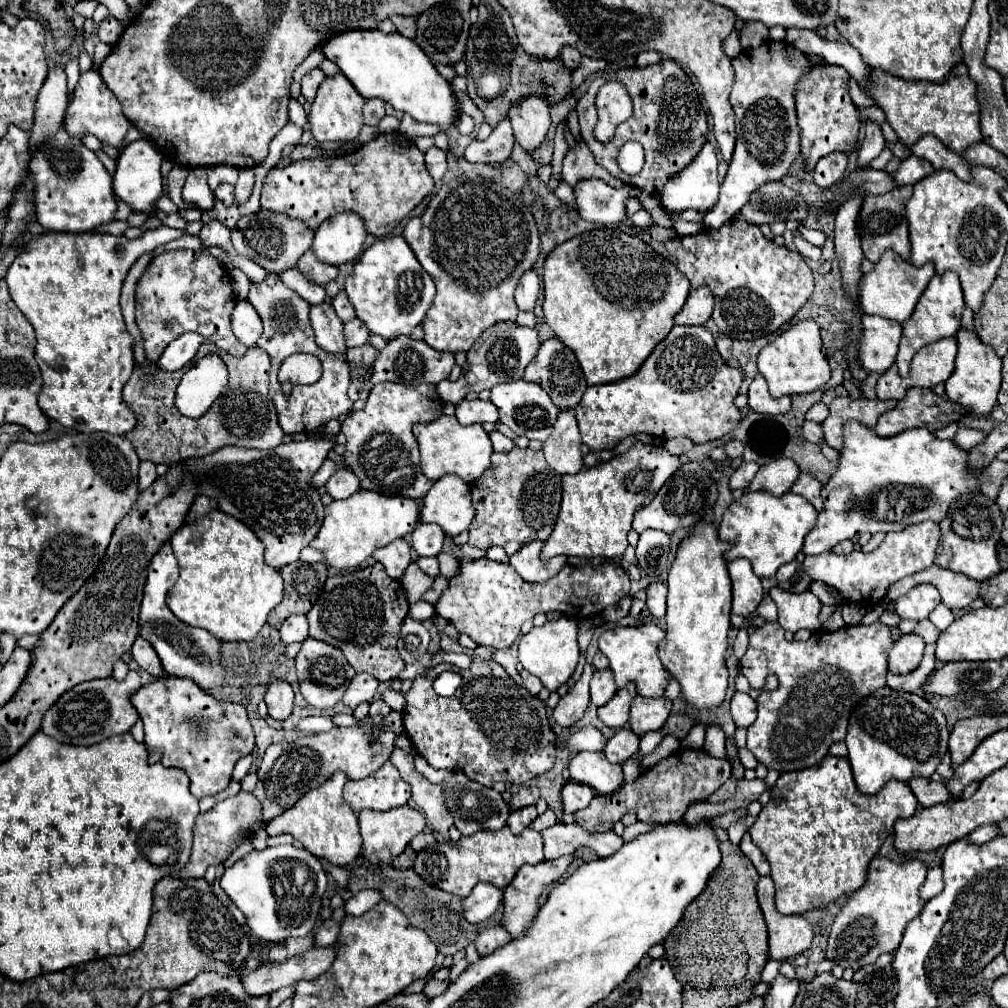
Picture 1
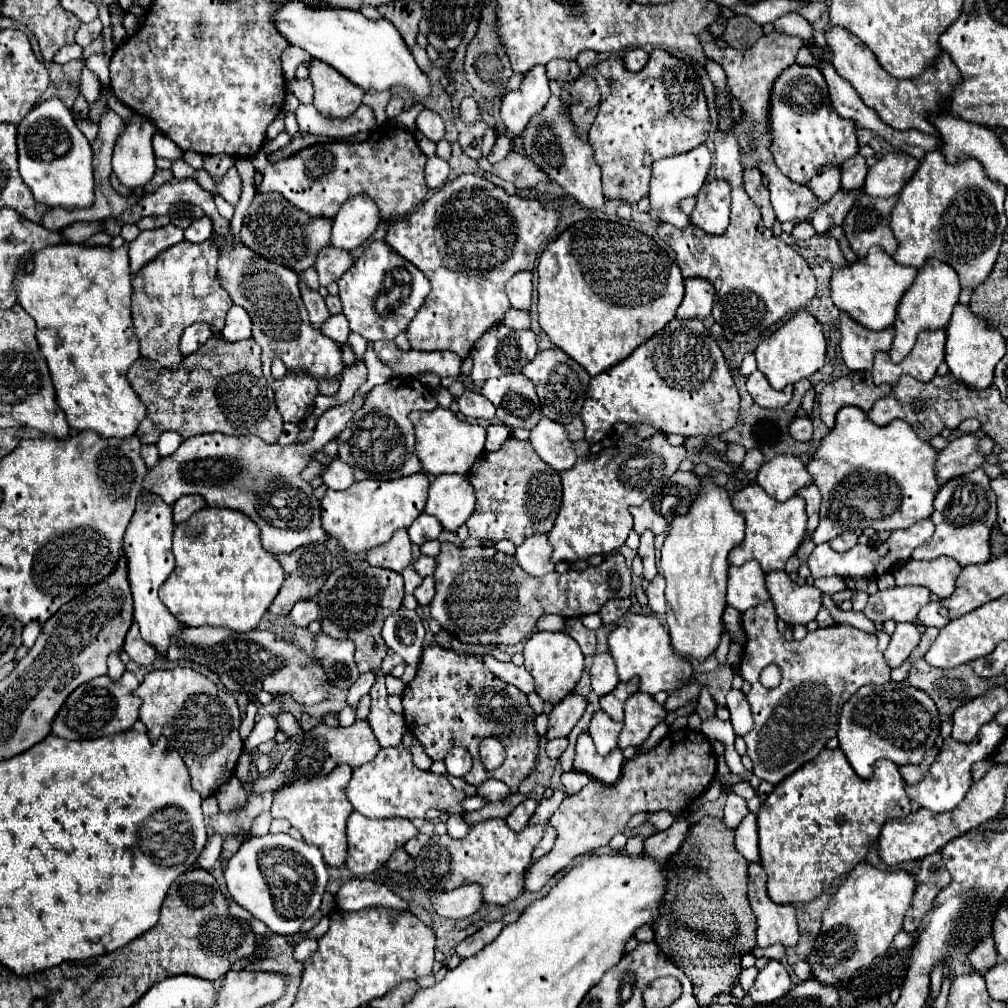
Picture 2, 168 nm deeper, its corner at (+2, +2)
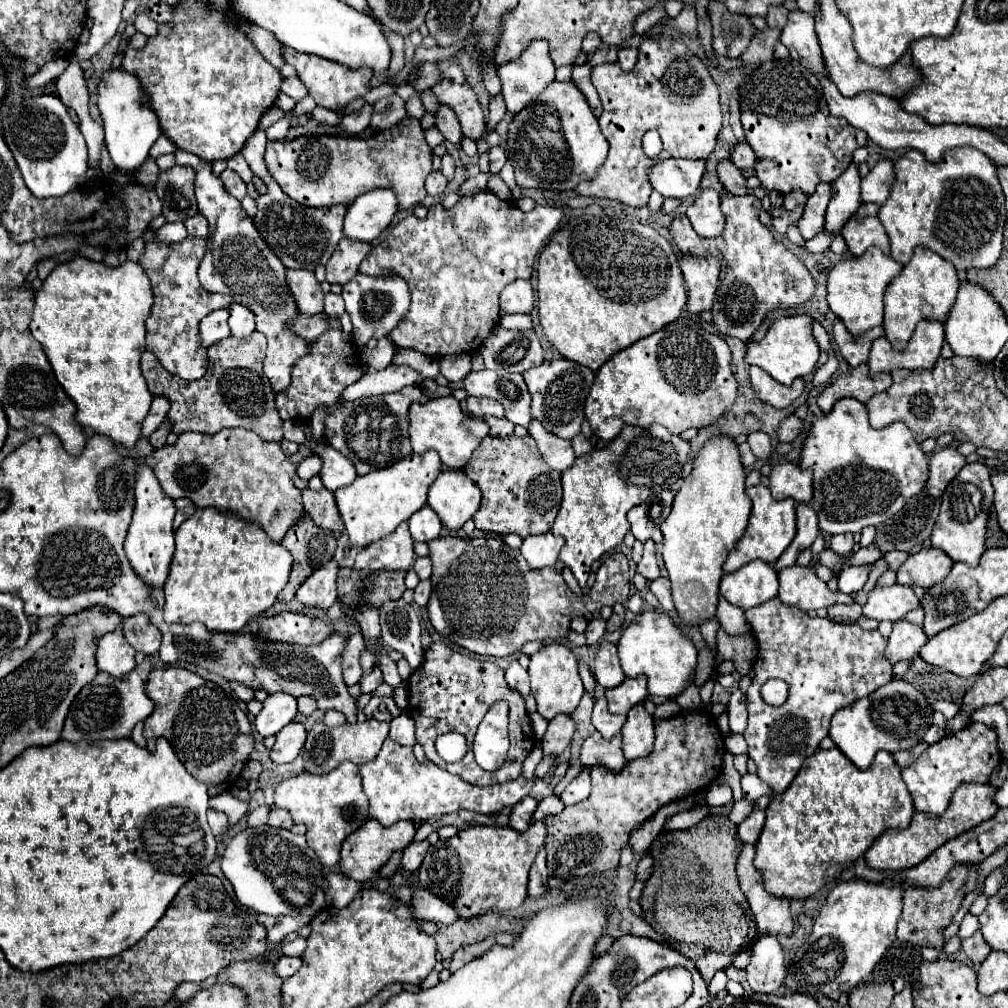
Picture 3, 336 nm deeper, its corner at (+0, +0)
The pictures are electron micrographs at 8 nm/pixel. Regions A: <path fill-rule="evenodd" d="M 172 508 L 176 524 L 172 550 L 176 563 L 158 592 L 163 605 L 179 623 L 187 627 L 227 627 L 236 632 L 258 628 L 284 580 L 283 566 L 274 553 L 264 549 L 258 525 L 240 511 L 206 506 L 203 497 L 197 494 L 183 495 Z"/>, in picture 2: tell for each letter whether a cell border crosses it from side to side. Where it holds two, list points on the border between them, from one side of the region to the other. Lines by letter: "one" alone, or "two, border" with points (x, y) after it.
A: two, border (206, 506), (198, 508), (186, 520), (176, 525)

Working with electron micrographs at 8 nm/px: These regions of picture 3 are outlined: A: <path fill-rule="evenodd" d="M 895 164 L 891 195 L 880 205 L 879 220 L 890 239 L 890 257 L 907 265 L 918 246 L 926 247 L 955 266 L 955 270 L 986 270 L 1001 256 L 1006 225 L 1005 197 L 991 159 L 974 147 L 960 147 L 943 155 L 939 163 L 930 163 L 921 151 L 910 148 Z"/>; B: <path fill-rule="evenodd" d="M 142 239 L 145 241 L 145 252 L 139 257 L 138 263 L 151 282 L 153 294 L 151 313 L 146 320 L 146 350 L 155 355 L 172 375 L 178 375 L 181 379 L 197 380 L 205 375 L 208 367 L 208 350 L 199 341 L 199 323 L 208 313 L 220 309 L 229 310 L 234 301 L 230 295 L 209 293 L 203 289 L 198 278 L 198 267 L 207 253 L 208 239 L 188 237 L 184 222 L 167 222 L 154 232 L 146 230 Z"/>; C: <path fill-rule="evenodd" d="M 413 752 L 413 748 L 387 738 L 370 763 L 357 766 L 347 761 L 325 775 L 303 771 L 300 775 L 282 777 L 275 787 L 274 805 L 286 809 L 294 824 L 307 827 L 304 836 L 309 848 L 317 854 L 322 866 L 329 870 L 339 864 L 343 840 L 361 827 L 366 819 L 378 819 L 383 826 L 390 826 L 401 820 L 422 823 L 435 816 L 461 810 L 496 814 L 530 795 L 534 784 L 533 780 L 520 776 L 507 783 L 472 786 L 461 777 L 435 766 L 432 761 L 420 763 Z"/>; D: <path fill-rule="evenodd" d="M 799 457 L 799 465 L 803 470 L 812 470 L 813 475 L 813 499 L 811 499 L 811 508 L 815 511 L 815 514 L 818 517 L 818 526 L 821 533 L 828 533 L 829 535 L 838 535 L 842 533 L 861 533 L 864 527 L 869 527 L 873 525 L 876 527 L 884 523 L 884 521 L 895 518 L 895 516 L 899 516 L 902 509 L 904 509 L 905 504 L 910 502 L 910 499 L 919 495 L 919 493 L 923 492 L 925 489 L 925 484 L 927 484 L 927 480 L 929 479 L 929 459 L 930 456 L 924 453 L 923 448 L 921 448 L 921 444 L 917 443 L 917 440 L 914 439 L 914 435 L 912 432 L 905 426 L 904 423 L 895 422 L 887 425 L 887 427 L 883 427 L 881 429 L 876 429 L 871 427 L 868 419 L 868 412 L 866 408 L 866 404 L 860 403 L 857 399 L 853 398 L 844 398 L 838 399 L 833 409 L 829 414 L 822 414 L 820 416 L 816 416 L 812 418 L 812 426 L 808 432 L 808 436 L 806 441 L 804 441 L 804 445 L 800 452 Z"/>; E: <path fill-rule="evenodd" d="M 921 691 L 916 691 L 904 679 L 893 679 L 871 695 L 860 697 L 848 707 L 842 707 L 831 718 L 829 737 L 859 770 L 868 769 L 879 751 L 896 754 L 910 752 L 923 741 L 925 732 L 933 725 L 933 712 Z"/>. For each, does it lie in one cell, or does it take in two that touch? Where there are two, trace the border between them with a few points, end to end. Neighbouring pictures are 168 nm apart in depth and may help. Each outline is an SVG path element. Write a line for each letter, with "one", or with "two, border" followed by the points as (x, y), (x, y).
A: one
B: two, border (154, 232), (157, 241), (167, 244), (176, 243), (188, 238)
C: two, border (360, 766), (361, 787), (367, 798), (367, 810), (370, 817)
D: one
E: one

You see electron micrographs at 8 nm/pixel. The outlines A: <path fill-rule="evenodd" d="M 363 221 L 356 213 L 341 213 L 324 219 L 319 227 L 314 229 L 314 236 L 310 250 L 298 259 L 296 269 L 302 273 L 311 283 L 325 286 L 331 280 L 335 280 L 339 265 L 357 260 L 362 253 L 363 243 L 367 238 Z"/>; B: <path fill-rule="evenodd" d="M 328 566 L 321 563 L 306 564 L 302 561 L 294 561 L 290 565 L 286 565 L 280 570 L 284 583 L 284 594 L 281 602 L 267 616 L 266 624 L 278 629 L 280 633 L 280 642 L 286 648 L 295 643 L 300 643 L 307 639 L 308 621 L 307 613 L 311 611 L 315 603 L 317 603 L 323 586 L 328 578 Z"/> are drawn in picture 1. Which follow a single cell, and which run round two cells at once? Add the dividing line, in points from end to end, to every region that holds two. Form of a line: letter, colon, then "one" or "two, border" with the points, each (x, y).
A: two, border (311, 250), (320, 262), (337, 267)
B: two, border (305, 615), (291, 614), (280, 625), (279, 629)

